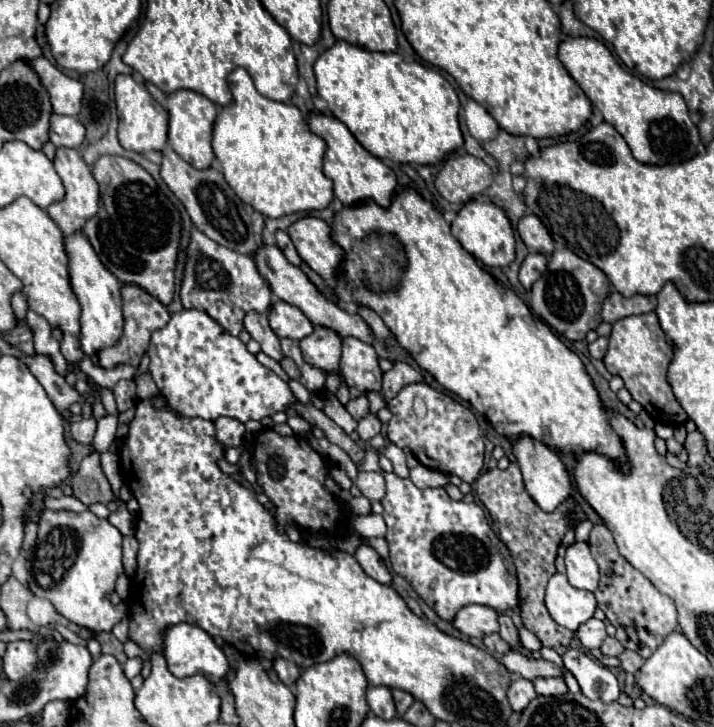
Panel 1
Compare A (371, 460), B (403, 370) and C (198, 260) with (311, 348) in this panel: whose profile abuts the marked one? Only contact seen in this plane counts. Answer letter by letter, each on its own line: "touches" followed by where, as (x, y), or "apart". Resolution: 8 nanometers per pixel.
A: apart
B: apart
C: apart

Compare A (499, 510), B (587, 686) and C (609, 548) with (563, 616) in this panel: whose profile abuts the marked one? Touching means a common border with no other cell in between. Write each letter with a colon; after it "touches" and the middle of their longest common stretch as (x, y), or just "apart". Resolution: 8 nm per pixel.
A: touches (549, 611)
B: apart
C: touches (595, 599)

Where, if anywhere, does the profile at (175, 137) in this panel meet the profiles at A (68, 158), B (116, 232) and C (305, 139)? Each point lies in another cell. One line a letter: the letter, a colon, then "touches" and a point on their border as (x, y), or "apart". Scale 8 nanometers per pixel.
A: apart
B: apart
C: touches (212, 135)

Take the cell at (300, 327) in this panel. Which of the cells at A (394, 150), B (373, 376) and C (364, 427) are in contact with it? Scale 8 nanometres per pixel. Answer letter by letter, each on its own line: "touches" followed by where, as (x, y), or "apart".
A: apart
B: apart
C: apart

